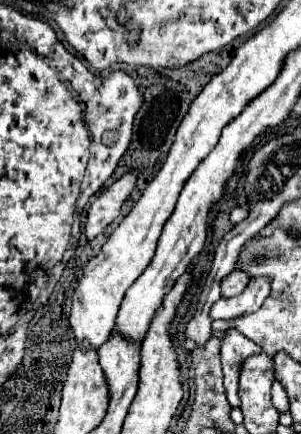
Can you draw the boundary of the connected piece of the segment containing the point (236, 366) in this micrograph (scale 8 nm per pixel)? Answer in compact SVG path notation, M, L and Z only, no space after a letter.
M226 330L226 336L222 340L222 372L224 372L224 388L226 388L226 398L232 408L240 406L238 398L238 376L240 368L246 358L260 354L260 346L242 336L236 330Z

